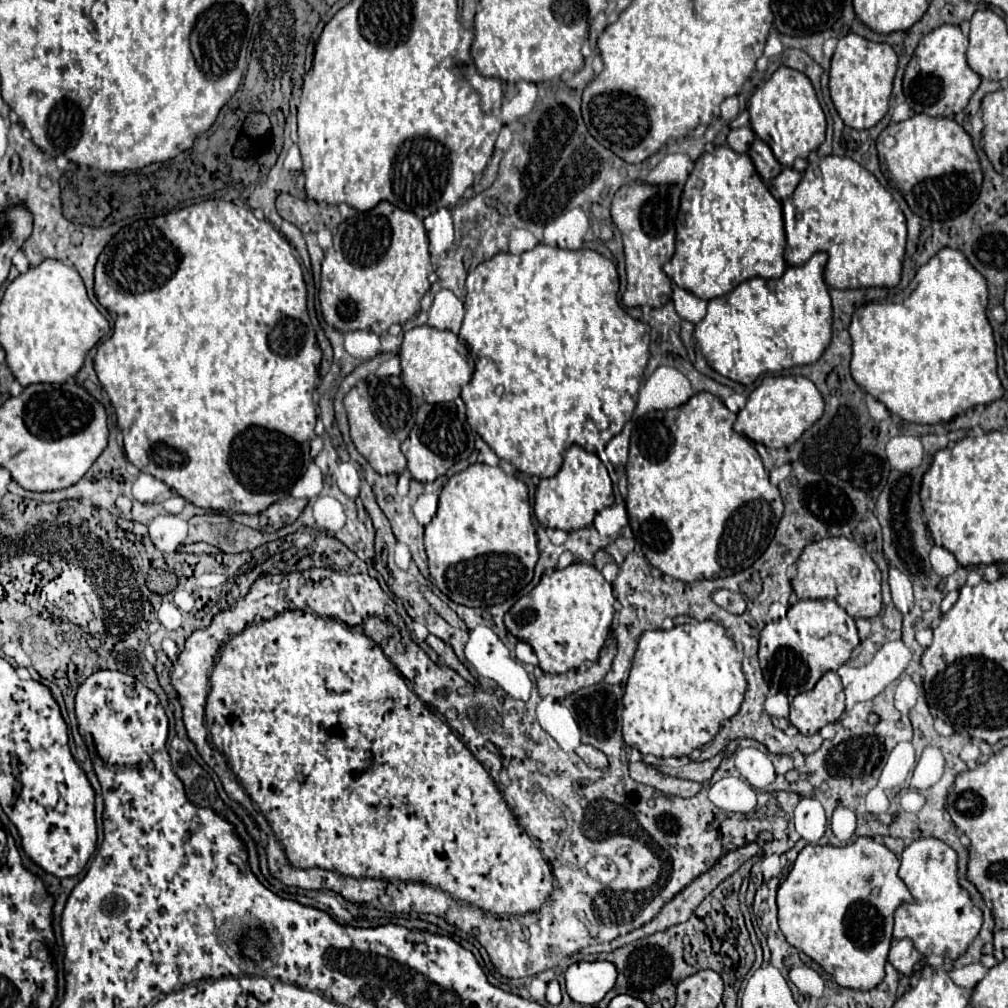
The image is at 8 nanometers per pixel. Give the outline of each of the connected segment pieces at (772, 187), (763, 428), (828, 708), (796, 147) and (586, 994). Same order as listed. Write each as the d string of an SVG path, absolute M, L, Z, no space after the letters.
M783 169L771 183L769 183L769 191L775 195L775 199L785 201L797 187L801 179L801 173L795 169Z
M787 375L787 377L765 377L757 389L747 397L747 405L737 413L735 431L751 439L753 443L763 443L765 447L789 447L795 443L803 431L817 423L823 415L823 397L819 389L805 377Z
M837 671L825 673L819 683L793 699L789 721L803 733L813 735L821 727L839 721L845 711L843 685Z
M779 67L763 87L759 87L749 99L749 115L751 129L759 139L763 139L777 161L783 167L793 167L797 157L807 159L811 151L815 151L825 141L825 115L815 97L815 89L811 81L795 69Z
M579 961L565 973L569 997L583 1005L601 1001L615 987L615 979L617 971L611 961Z

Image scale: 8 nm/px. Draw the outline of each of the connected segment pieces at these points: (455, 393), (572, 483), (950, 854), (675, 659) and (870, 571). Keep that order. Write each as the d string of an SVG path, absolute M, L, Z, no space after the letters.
M429 325L413 327L405 333L401 345L401 379L403 385L417 397L425 399L427 403L445 403L459 397L461 387L471 381L471 367L467 363L469 351L465 345L459 343L457 335L451 331L439 331Z
M573 445L565 453L563 467L551 479L541 479L535 493L535 517L543 527L575 531L589 527L593 517L603 509L613 505L613 484L601 459L579 445Z
M917 839L901 855L899 877L905 881L915 903L903 903L895 911L893 939L911 939L925 957L941 955L957 959L977 937L983 915L957 883L957 853L939 839Z
M701 621L696 623L687 623L687 625L677 625L671 629L671 631L663 631L663 629L655 629L655 631L645 631L639 639L639 645L637 645L637 651L635 651L635 657L633 657L633 667L631 667L631 673L629 673L629 681L625 685L625 695L622 696L623 709L621 715L622 723L622 735L627 743L627 747L631 749L639 749L643 755L651 753L655 757L689 757L691 751L695 749L701 749L703 745L707 745L715 733L719 731L721 723L729 717L733 717L739 707L741 707L741 701L743 701L743 693L747 689L747 681L745 681L745 675L741 671L741 657L737 655L737 649L735 649L735 643L725 635L725 629L715 623L715 621Z
M827 537L809 543L797 559L797 575L791 585L799 599L833 599L853 619L875 617L881 609L881 571L871 555L847 537Z

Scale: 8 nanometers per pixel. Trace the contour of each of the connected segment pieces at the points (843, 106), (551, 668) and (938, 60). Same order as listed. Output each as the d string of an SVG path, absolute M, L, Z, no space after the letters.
M849 33L839 39L839 45L831 59L829 91L833 105L851 129L871 129L889 111L889 97L893 89L893 77L897 71L897 55L887 43L873 43L857 33Z
M573 563L551 575L543 575L541 583L507 611L505 625L517 639L533 647L545 673L565 673L581 667L585 661L599 659L615 615L613 603L613 589L601 571L587 563Z
M941 25L927 33L917 49L915 49L915 59L917 59L917 73L907 79L905 73L905 97L907 105L915 113L925 113L931 117L953 117L955 113L961 113L975 89L981 83L981 77L967 65L967 37L961 33L957 25Z

